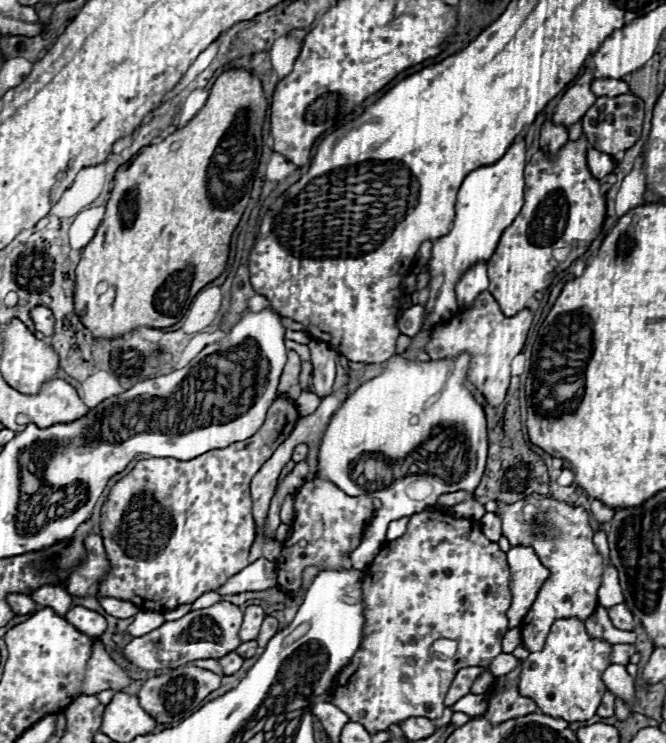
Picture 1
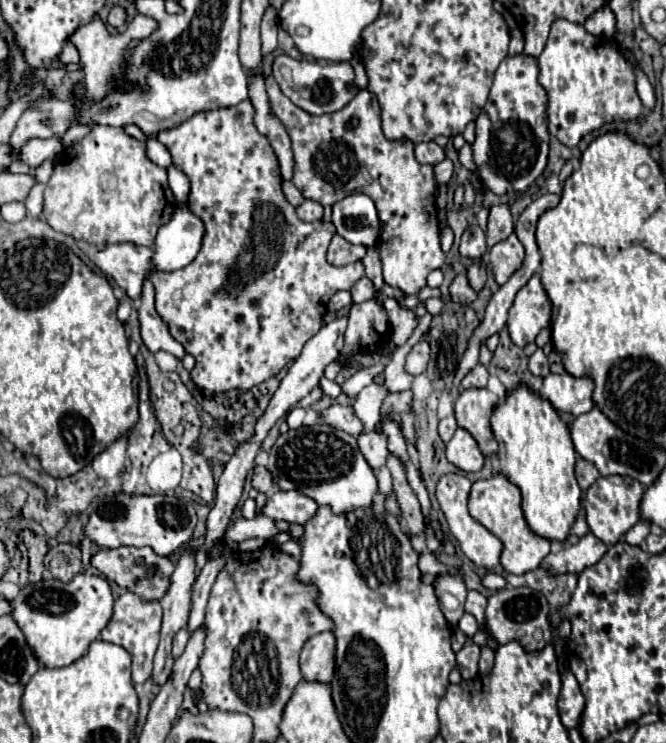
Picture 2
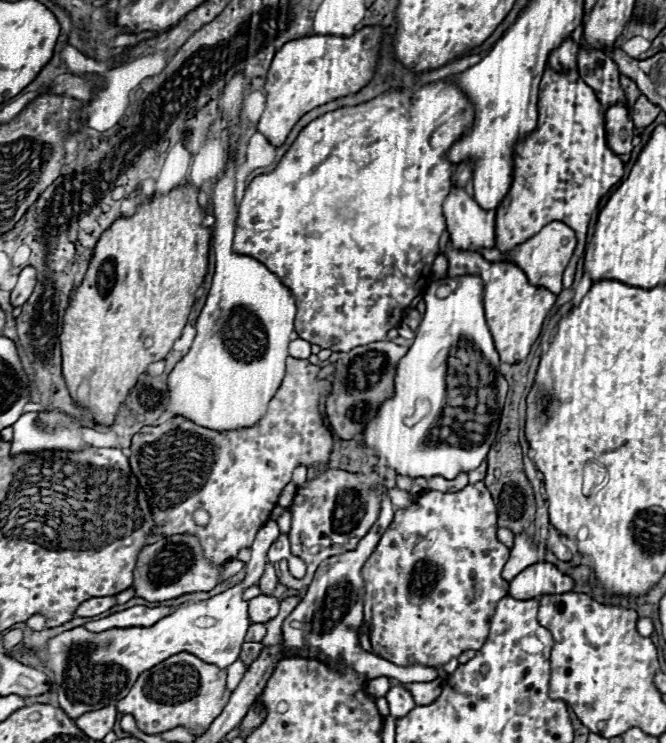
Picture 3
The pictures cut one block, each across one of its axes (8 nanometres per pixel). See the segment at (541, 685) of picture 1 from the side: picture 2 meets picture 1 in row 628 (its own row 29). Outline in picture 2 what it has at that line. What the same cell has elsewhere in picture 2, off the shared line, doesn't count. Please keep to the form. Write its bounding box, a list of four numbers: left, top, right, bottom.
[538,18,644,148]

